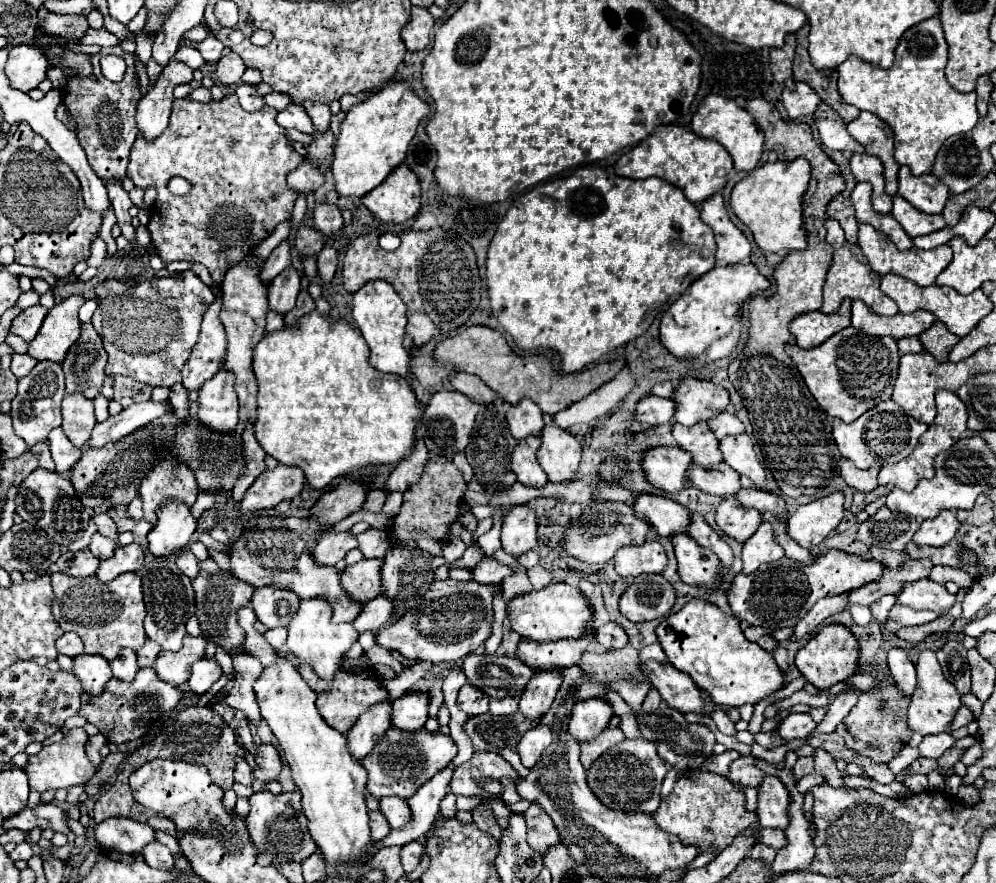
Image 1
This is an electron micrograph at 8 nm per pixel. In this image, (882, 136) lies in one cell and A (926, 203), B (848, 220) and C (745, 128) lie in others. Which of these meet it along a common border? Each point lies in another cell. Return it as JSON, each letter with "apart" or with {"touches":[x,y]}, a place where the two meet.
{"A":{"touches":[897,178]},"B":"apart","C":"apart"}

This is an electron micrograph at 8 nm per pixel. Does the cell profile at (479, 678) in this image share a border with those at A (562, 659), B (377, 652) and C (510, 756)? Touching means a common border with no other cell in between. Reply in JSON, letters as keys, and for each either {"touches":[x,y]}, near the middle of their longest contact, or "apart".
{"A":{"touches":[524,663]},"B":"apart","C":"apart"}

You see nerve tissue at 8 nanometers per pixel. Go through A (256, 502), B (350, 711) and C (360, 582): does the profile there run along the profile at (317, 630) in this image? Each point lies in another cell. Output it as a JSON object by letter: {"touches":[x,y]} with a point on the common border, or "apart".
{"A":"apart","B":{"touches":[318,675]},"C":"apart"}

